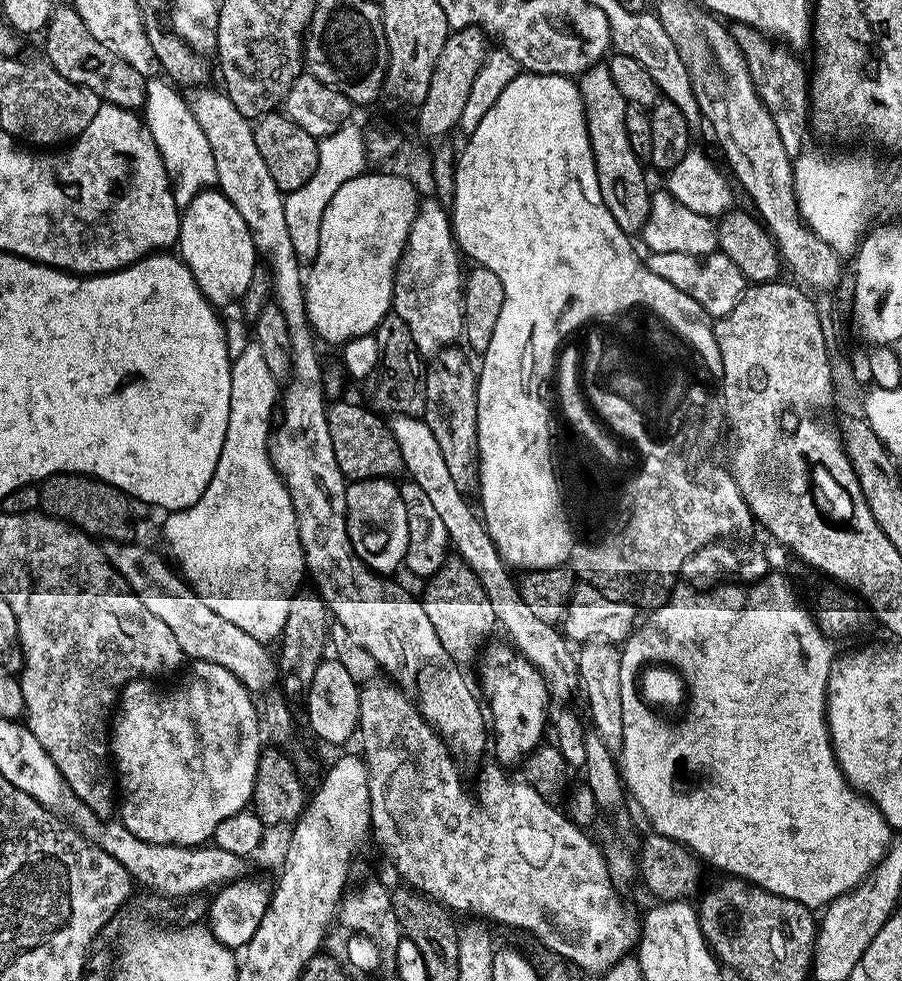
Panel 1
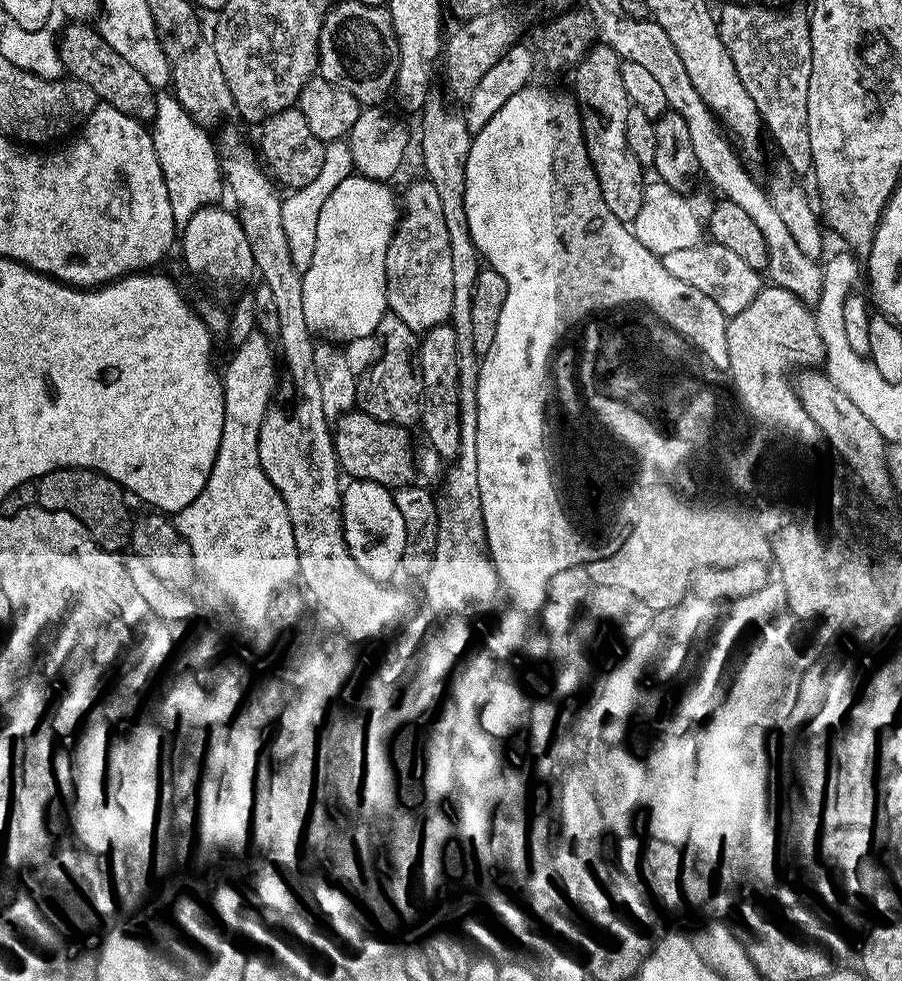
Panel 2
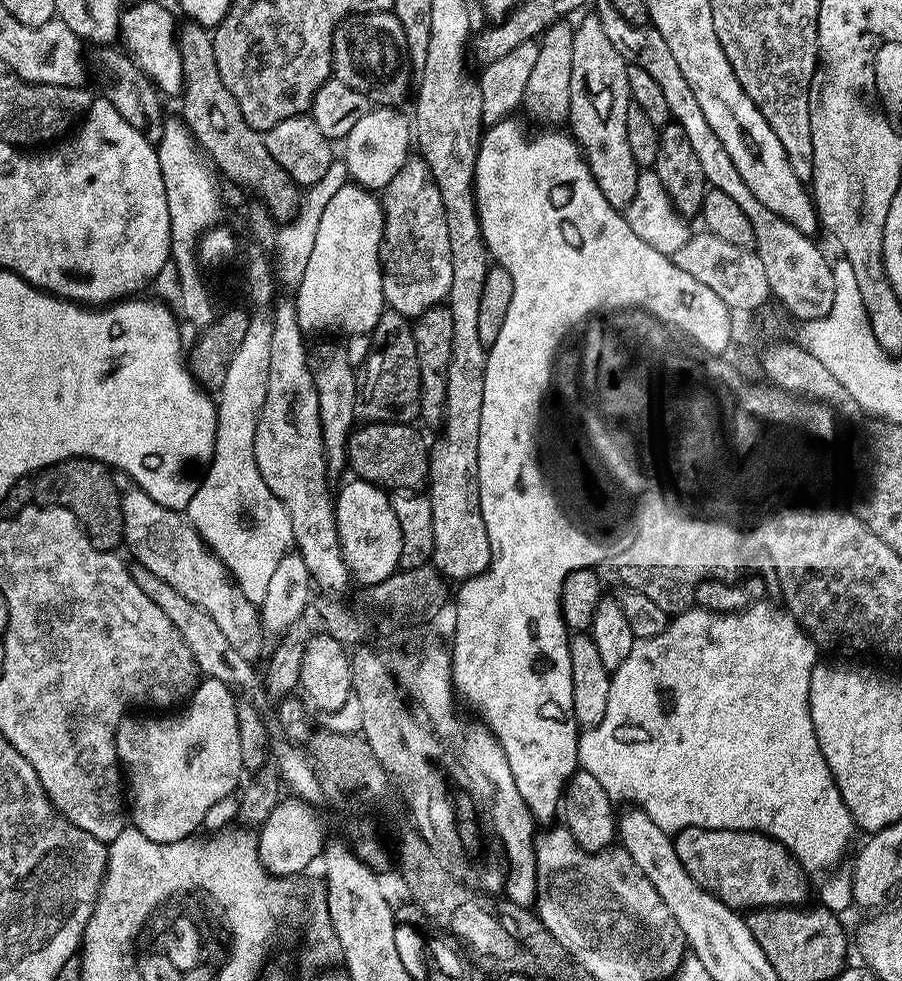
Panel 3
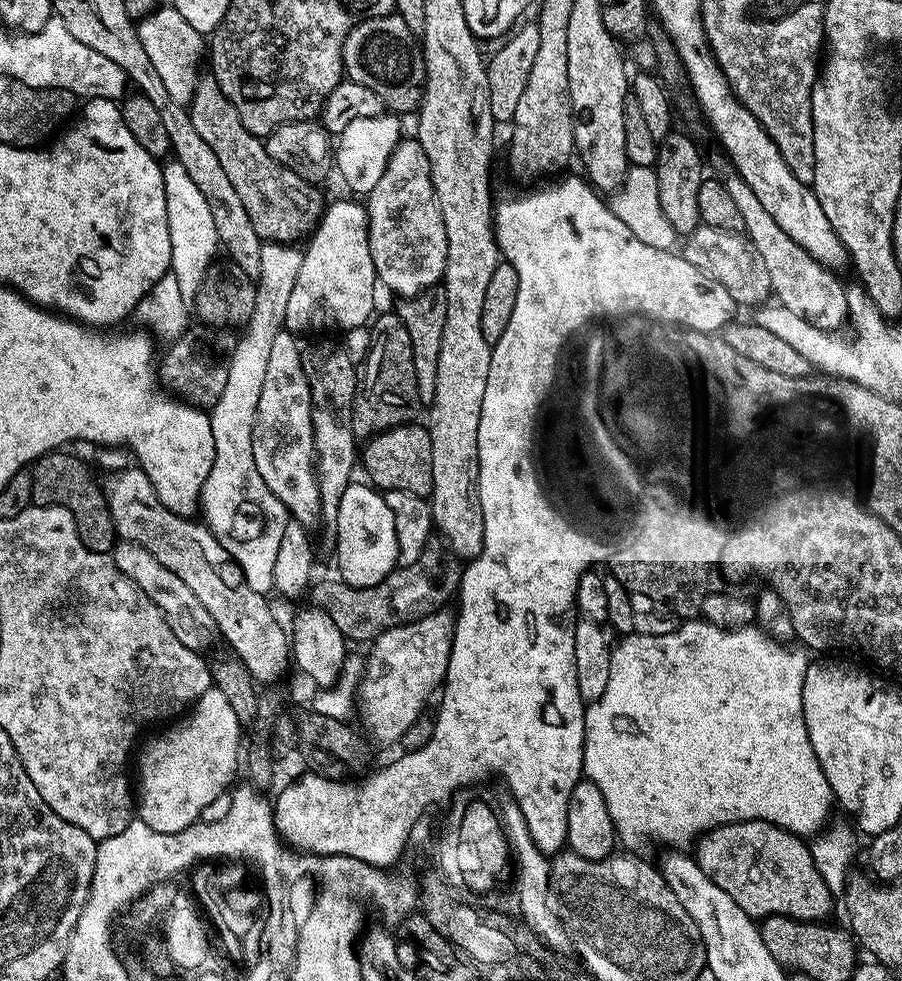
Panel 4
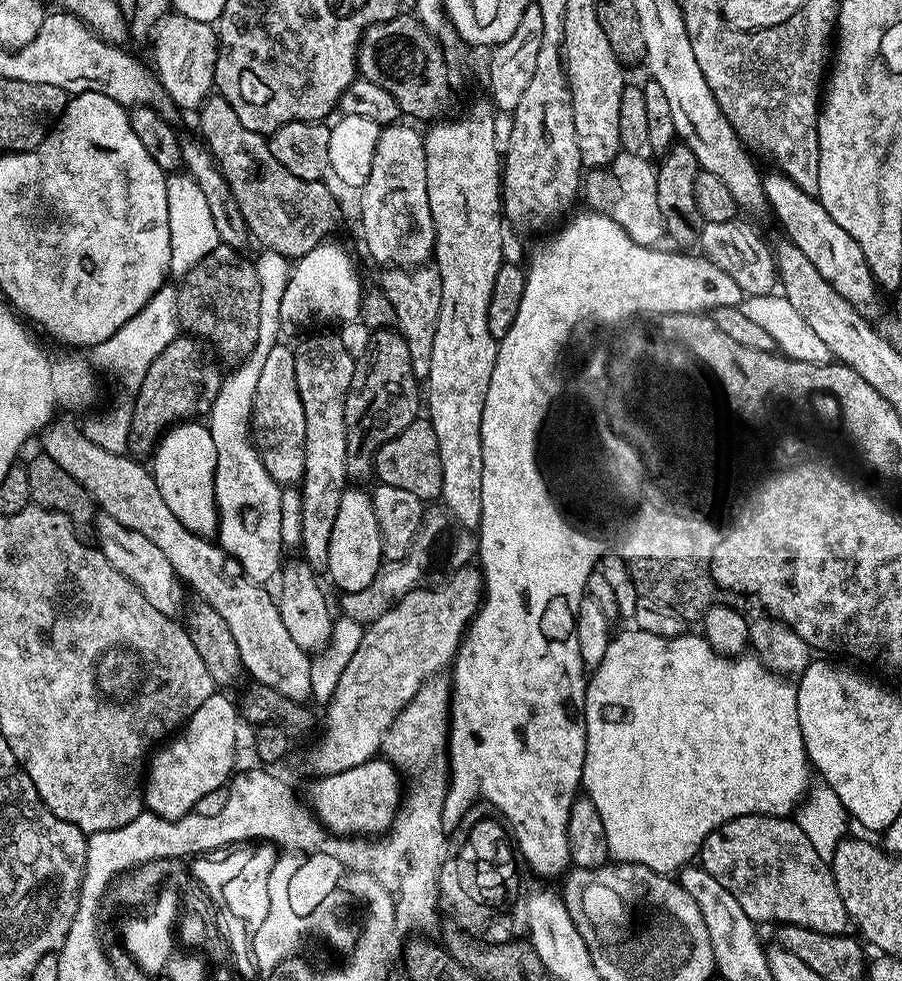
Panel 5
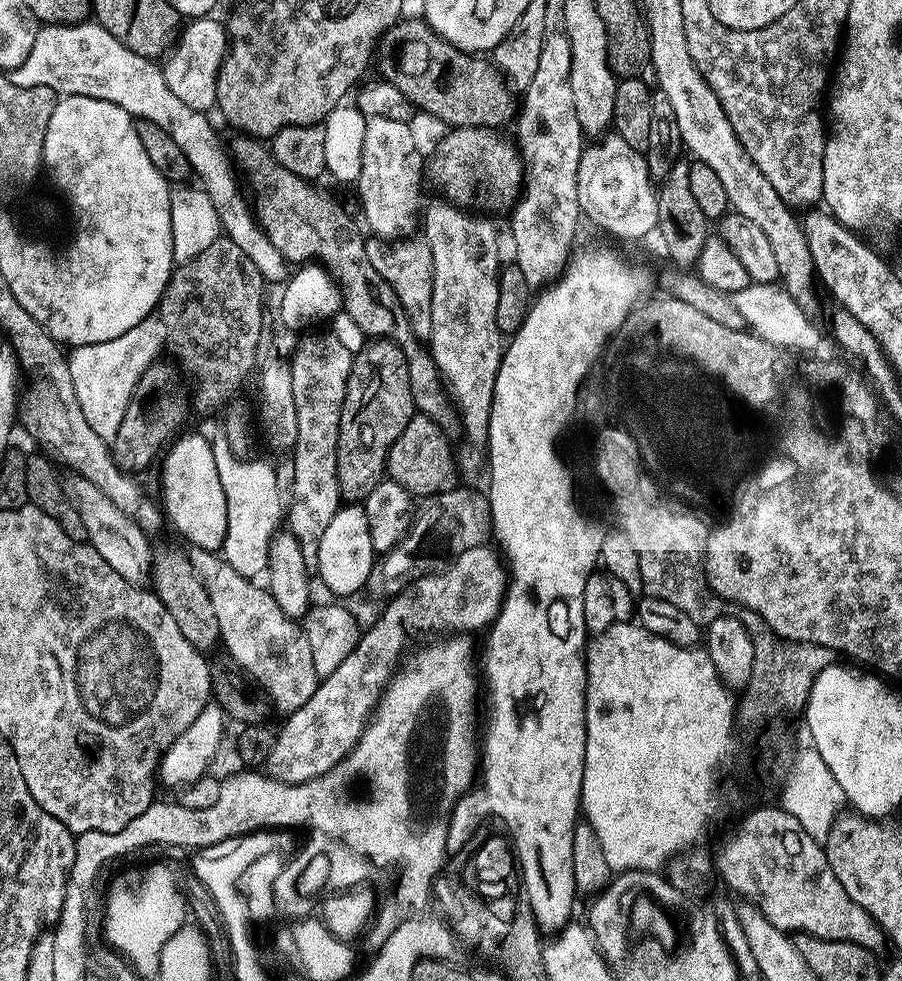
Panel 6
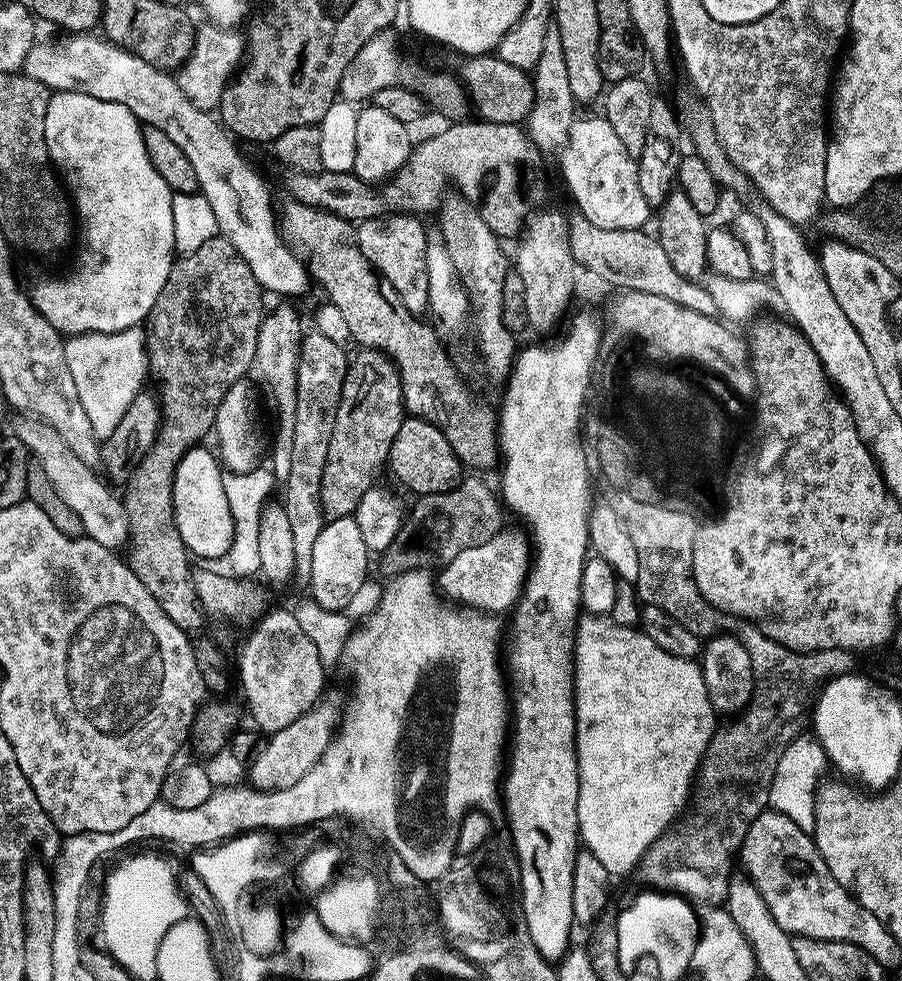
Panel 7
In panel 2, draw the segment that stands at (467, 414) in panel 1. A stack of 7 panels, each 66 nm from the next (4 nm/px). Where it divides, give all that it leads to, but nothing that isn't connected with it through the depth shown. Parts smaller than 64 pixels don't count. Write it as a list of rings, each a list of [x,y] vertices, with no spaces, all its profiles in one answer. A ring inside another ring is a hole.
[[[451,323],[439,324],[420,336],[420,373],[424,395],[419,427],[424,427],[427,443],[442,458],[460,453],[460,383],[458,382],[458,338]]]

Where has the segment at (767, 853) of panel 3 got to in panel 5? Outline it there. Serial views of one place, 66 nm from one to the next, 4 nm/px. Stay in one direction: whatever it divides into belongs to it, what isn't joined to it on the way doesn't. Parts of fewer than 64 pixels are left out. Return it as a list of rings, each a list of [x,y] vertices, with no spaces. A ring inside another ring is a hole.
[[[743,816],[723,824],[718,830],[709,834],[707,843],[724,844],[724,869],[718,872],[722,886],[738,898],[738,906],[746,910],[753,922],[761,925],[793,924],[806,930],[821,932],[827,936],[842,936],[853,927],[854,921],[849,916],[838,894],[838,886],[832,877],[829,861],[823,860],[814,850],[806,834],[799,828],[795,819],[787,816]]]

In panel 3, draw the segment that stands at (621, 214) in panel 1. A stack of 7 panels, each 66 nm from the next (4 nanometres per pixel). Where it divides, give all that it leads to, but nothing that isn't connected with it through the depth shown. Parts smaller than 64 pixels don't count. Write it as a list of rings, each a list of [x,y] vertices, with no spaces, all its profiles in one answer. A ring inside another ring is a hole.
[[[594,14],[573,27],[574,71],[570,74],[570,110],[567,127],[580,146],[590,174],[602,190],[602,198],[618,210],[627,209],[638,188],[641,169],[636,167],[634,154],[626,142],[626,110],[633,104],[628,81],[628,61],[614,50],[602,22]]]

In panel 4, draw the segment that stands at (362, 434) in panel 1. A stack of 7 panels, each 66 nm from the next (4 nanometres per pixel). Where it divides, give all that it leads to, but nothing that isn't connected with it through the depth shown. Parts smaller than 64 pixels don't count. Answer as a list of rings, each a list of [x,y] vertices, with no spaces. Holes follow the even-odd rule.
[[[413,422],[388,428],[367,441],[362,448],[362,468],[377,489],[406,490],[415,496],[431,497],[434,486],[434,450],[430,450],[430,434],[423,423]]]

